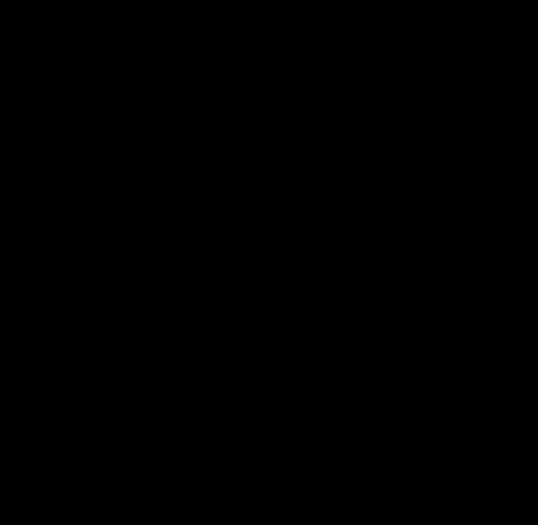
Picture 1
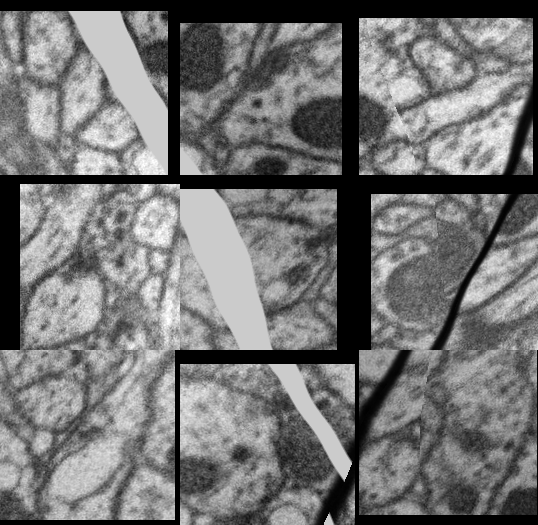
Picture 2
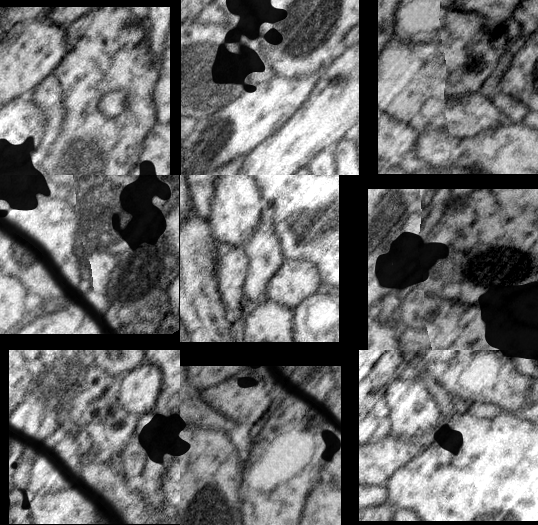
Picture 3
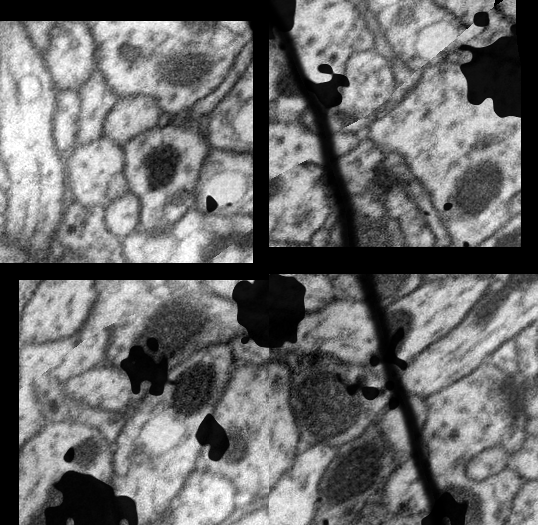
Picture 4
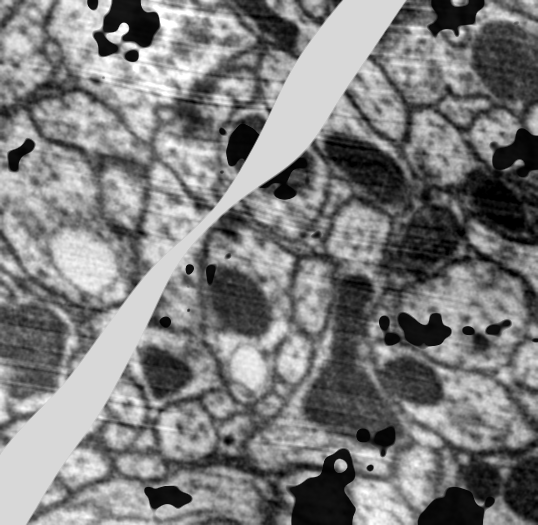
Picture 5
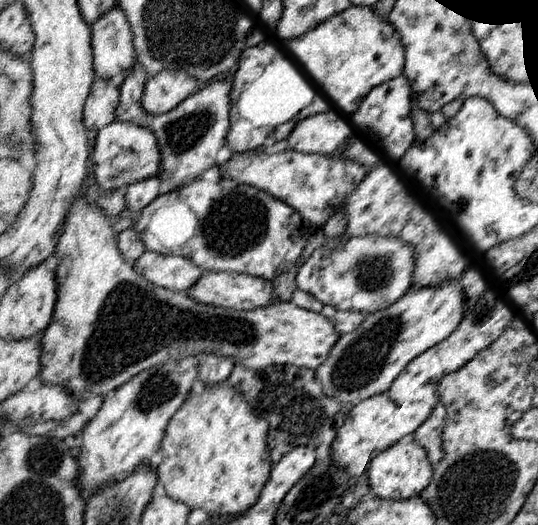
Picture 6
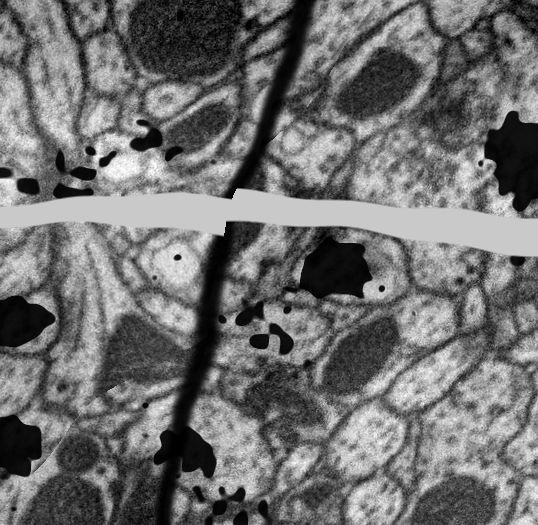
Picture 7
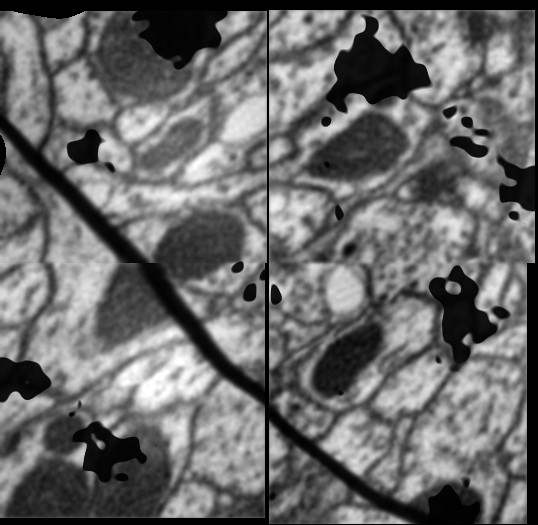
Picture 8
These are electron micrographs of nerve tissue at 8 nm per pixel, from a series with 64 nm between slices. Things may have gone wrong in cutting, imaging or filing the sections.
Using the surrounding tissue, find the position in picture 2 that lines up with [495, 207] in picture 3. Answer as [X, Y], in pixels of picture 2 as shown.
[317, 66]

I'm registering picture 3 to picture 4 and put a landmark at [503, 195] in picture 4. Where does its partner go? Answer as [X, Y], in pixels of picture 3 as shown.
[333, 30]

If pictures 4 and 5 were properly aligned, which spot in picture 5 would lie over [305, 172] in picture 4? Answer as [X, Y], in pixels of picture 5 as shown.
[216, 253]

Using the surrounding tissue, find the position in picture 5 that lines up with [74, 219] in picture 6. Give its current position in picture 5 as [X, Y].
[247, 468]

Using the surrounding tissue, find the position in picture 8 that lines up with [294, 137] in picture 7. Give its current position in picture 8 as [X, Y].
[275, 195]

